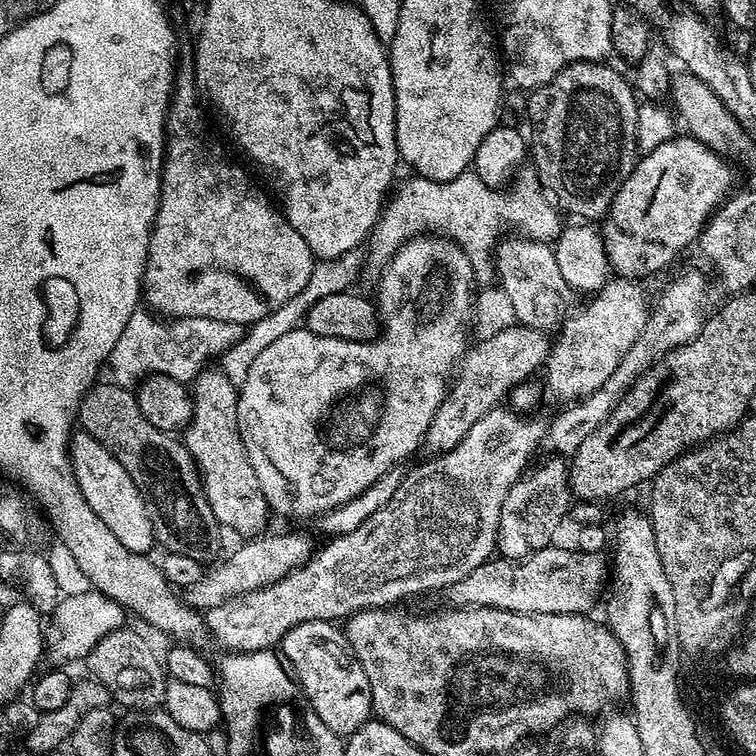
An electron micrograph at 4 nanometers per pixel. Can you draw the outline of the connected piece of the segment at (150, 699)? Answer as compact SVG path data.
M119 628L100 639L85 657L84 666L88 670L87 675L102 682L109 697L123 709L153 711L163 703L166 673L159 653L156 654L140 633L130 628Z

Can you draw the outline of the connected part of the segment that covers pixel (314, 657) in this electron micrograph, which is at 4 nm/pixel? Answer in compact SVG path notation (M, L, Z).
M310 620L296 624L284 635L282 656L290 665L311 711L326 722L336 735L346 738L373 715L370 682L366 670L348 649L348 639L331 620Z

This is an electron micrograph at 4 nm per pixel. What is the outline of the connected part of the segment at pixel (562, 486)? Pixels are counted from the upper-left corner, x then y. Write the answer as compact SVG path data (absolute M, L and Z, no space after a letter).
M564 458L544 459L548 460L542 461L537 468L529 467L520 476L506 494L506 502L502 502L496 534L496 547L501 557L520 560L551 545L556 540L556 527L568 512L568 503L573 503L572 490L568 486L569 461Z

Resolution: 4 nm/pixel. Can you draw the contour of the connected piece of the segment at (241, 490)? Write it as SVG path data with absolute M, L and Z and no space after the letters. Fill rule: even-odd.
M219 367L200 372L190 384L192 417L182 432L182 443L188 448L204 483L204 493L210 502L217 525L237 532L240 538L255 538L265 531L270 509L258 486L254 468L246 458L242 434L238 430L238 388L228 380Z

